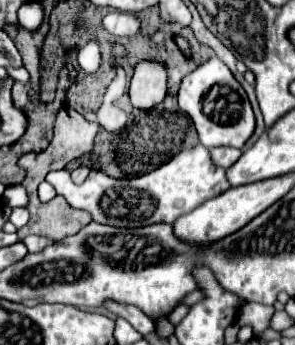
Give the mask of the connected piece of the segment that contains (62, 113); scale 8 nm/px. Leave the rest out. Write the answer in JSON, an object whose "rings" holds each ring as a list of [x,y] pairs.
{"rings":[[[64,105],[58,111],[54,123],[54,139],[50,141],[46,151],[34,155],[36,183],[40,183],[46,177],[46,173],[54,169],[64,169],[70,159],[90,153],[96,135],[98,135],[98,125],[90,123],[80,113]]]}

